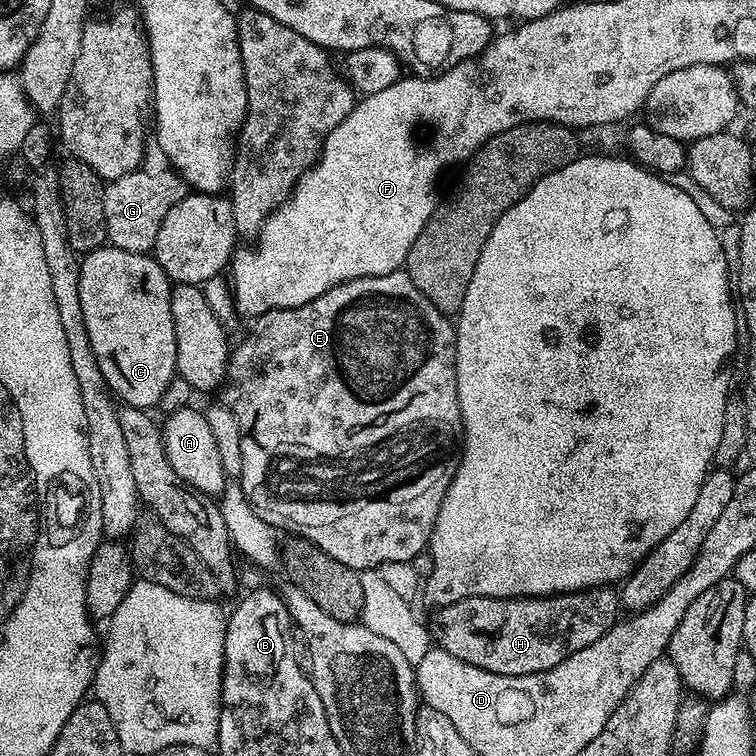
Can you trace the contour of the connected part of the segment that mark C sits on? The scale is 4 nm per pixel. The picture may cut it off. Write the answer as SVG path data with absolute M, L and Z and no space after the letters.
M105 246L83 253L78 278L78 293L81 298L82 317L85 318L86 334L97 358L102 377L109 388L129 408L152 410L176 375L176 338L174 336L174 314L171 313L170 298L174 287L168 275L158 266L155 255L147 252L131 252L121 248Z

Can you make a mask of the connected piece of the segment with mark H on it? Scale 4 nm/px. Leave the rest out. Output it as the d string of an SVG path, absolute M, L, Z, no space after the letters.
M611 587L583 588L581 592L559 592L556 596L471 596L450 606L439 609L435 614L434 640L446 654L454 654L470 666L490 670L490 674L525 676L548 672L558 666L570 654L586 650L598 642L622 616L620 597Z

